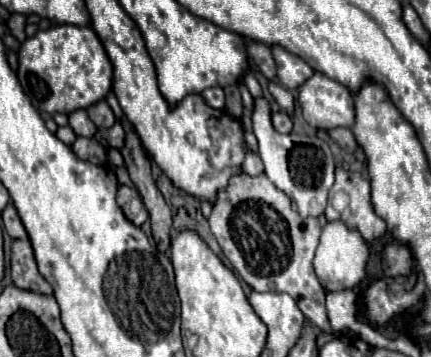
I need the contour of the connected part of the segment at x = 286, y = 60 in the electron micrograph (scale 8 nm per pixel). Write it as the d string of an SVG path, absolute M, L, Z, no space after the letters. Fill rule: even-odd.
M273 46L273 58L277 62L277 80L281 86L293 90L299 88L307 78L311 78L315 74L315 70L301 60L299 56L283 50L281 46Z

